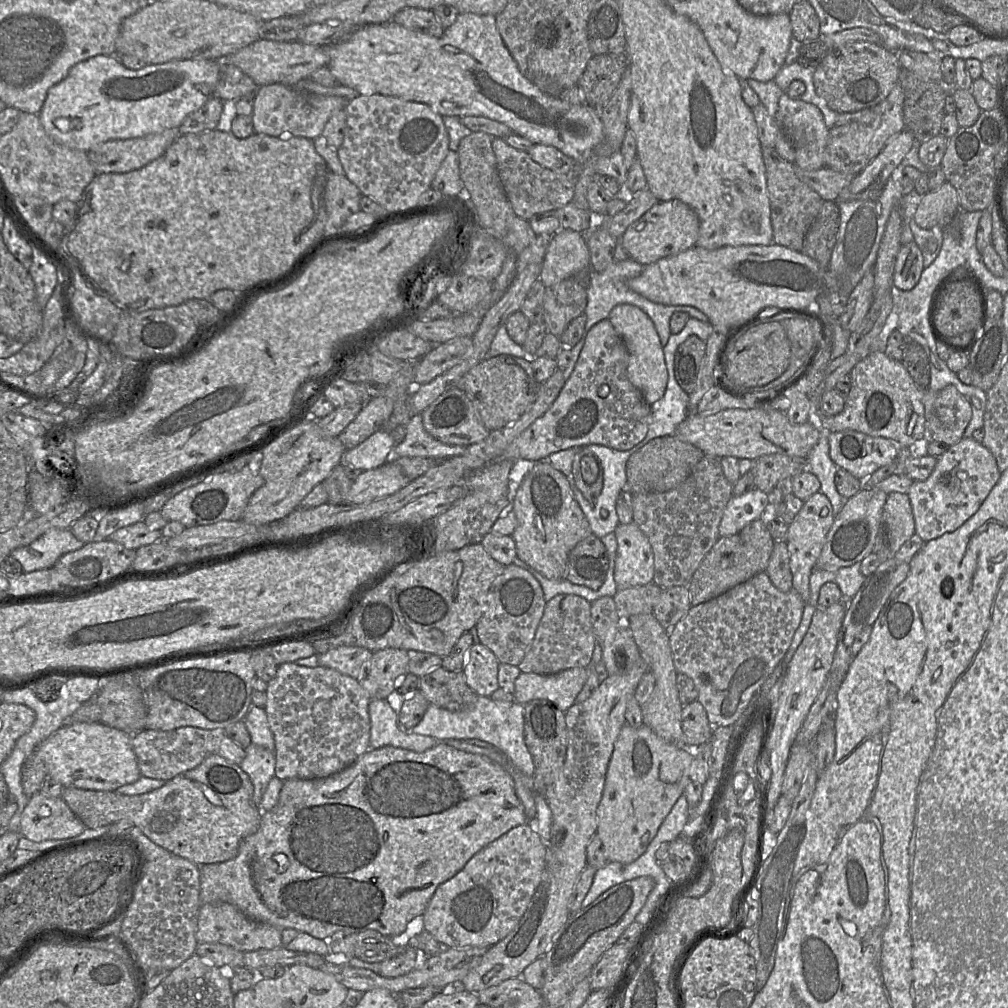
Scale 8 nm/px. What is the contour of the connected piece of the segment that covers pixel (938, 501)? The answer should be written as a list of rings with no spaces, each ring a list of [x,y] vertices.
[[[963,437],[937,458],[931,475],[925,481],[914,482],[907,493],[915,520],[915,534],[924,542],[961,527],[979,510],[1001,476],[993,454],[972,437]]]

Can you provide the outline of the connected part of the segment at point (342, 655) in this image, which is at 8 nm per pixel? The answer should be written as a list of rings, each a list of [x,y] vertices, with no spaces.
[[[339,646],[319,655],[319,666],[337,670],[361,683],[373,653],[363,647]]]

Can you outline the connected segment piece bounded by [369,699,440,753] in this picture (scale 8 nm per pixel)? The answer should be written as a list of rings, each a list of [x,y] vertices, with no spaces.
[[[371,699],[369,717],[371,723],[369,747],[372,749],[391,746],[421,753],[440,744],[433,737],[403,729],[398,722],[398,714],[387,699]]]

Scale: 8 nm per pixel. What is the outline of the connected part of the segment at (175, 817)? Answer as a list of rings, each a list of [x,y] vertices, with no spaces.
[[[214,753],[196,768],[149,793],[126,796],[64,787],[61,798],[89,829],[129,820],[158,846],[195,865],[203,865],[234,858],[242,840],[258,830],[262,811],[253,802],[253,791],[249,776],[239,765]]]

